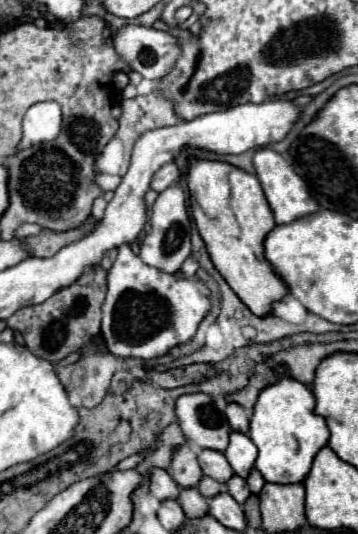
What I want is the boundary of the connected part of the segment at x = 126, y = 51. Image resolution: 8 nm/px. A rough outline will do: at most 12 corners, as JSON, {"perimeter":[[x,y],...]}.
{"perimeter":[[142,25],[114,31],[120,59],[162,79],[180,55],[176,37]]}

